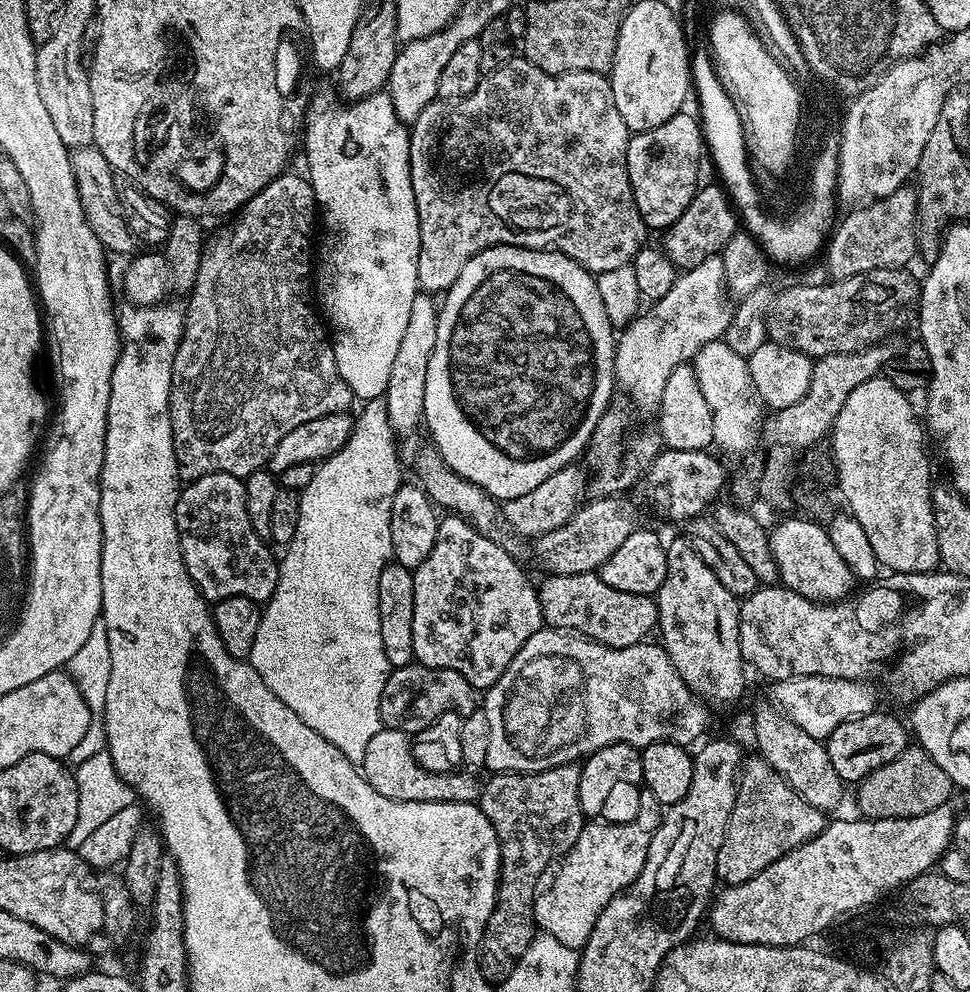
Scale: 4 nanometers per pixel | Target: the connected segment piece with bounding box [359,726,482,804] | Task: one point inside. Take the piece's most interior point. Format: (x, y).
(389, 765)

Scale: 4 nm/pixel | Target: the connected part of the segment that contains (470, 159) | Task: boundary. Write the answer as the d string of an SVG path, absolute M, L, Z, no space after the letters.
M523 58L507 60L500 68L491 69L481 79L476 89L461 100L433 100L410 126L410 182L416 195L418 226L420 227L420 253L418 254L418 282L425 293L447 293L452 283L462 274L462 266L482 250L495 244L513 244L519 248L543 248L566 254L577 260L587 272L599 274L631 264L636 251L645 243L646 229L638 214L626 166L626 150L630 133L618 106L614 106L612 82L599 72L564 72L561 76L550 74Z

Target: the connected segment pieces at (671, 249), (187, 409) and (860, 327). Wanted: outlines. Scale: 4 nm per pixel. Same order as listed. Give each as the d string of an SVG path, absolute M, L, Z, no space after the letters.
M719 183L706 184L697 187L690 206L686 206L682 213L682 218L678 218L678 222L662 232L664 253L680 270L693 268L698 266L698 262L720 254L730 242L731 236L738 231L738 216L728 192Z
M288 170L281 175L274 177L258 195L248 200L248 203L244 205L242 211L235 217L235 220L236 225L229 230L228 236L220 236L213 244L211 241L211 243L205 247L204 257L198 266L198 278L192 287L190 297L188 298L190 300L188 304L186 303L186 311L184 313L184 333L180 339L178 354L174 354L174 370L172 371L172 381L170 382L170 398L168 399L168 405L170 406L170 422L172 423L172 437L174 438L174 454L176 455L176 461L178 462L181 481L184 482L191 482L198 478L202 478L206 474L218 474L219 472L225 472L231 476L239 476L241 478L248 476L251 472L259 472L267 465L268 459L274 454L274 446L278 446L278 442L282 442L282 438L286 438L286 434L290 434L290 430L295 430L298 426L302 426L302 422L310 422L314 418L322 418L326 414L348 412L349 409L351 409L351 404L354 404L354 397L350 390L350 386L346 386L346 382L340 377L338 370L336 369L334 350L332 349L332 341L329 333L326 331L325 325L322 323L321 317L314 307L314 240L312 244L312 231L314 231L315 228L317 231L318 228L318 205L316 203L316 195L312 189L312 183L309 182L307 175L300 174L300 176L295 176L295 174L292 173L292 170Z
M904 266L870 270L865 276L836 278L832 284L795 284L789 283L788 304L774 308L770 320L770 340L773 344L784 344L788 348L797 348L802 354L813 358L857 352L875 344L881 344L889 336L899 333L908 323L913 323L920 302L920 284L908 273Z

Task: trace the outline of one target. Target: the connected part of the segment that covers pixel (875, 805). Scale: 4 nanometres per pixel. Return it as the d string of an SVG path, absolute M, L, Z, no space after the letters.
M909 746L886 766L878 766L865 780L859 781L856 792L856 804L860 807L859 815L870 820L886 818L914 818L918 814L930 814L938 806L949 803L953 798L952 779L919 746Z

